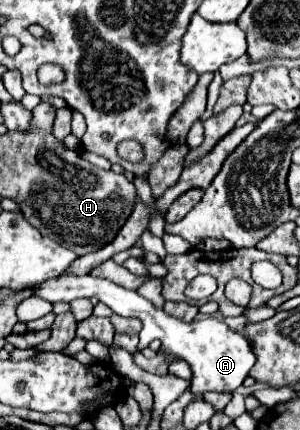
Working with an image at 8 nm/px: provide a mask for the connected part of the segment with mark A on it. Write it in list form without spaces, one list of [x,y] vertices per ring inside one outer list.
[[[84,275],[84,277],[56,277],[56,279],[48,279],[46,283],[34,287],[36,295],[56,303],[56,301],[72,301],[76,297],[98,297],[98,301],[106,303],[116,315],[122,317],[136,317],[142,321],[142,333],[140,333],[140,343],[136,351],[142,351],[144,347],[148,347],[150,341],[160,339],[162,341],[162,349],[166,355],[178,355],[180,359],[188,361],[194,377],[192,377],[192,389],[194,395],[202,395],[206,391],[234,391],[236,387],[240,387],[244,383],[244,379],[248,377],[248,371],[254,367],[254,353],[252,347],[248,343],[248,339],[230,329],[224,321],[216,319],[216,317],[206,317],[202,321],[192,321],[192,323],[184,323],[168,313],[164,313],[162,309],[154,307],[148,299],[144,299],[142,295],[138,295],[136,291],[124,289],[108,279],[98,279],[92,275]]]

